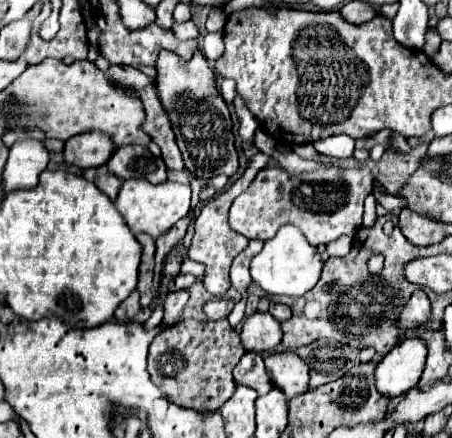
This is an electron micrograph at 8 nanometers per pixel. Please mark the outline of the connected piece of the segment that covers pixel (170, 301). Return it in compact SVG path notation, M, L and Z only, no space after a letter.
M189 290L169 292L167 298L165 298L165 302L163 302L163 312L165 312L163 322L175 322L181 316L187 300L189 300Z

